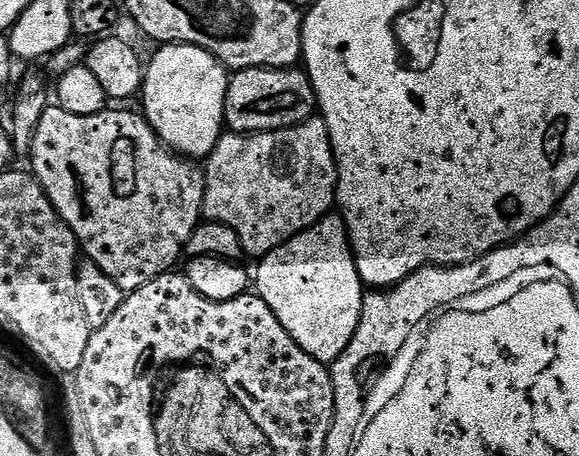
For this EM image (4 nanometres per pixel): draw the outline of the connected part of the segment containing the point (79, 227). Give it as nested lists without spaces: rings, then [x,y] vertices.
[[[59,106],[47,108],[42,114],[42,118],[38,121],[38,128],[34,130],[30,171],[42,186],[42,190],[50,198],[54,210],[58,210],[58,214],[66,222],[66,226],[70,226],[70,230],[76,235],[76,240],[80,243],[83,255],[99,266],[107,276],[114,278],[114,282],[118,282],[120,289],[127,294],[146,286],[146,282],[164,275],[165,272],[173,271],[181,263],[180,255],[182,257],[185,255],[190,242],[190,234],[194,234],[196,227],[202,223],[204,174],[199,167],[191,168],[188,165],[191,163],[187,159],[173,154],[167,144],[161,144],[160,139],[156,136],[156,131],[148,125],[143,115],[136,113],[135,116],[132,112],[112,111],[105,110],[98,114],[83,116],[82,114],[70,114],[66,110],[59,108]]]

